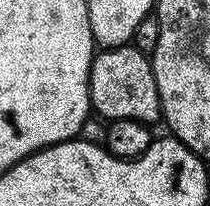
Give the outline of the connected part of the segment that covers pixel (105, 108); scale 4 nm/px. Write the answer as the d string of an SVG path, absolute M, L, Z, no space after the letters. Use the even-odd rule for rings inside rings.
M131 43L119 45L116 49L102 48L94 56L87 74L87 101L94 114L97 112L109 121L160 122L159 87L155 83L152 60Z

